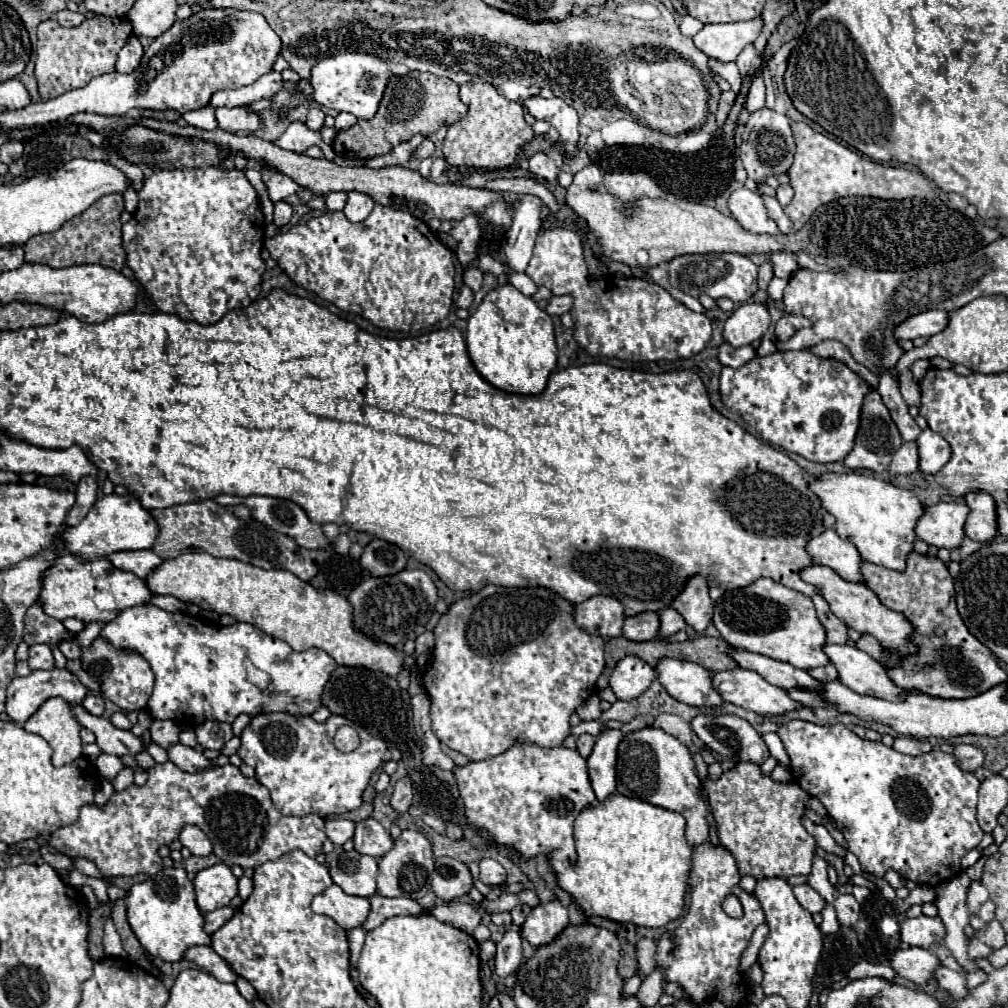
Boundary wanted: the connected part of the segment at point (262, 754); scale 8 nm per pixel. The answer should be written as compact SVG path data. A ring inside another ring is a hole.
M258 714L246 726L240 740L238 756L256 770L256 780L270 790L274 806L286 816L318 814L326 818L330 812L344 814L360 808L362 792L386 752L384 740L370 736L362 726L344 716L330 716L328 722L318 724L312 716ZM344 724L354 726L360 736L360 746L352 754L342 754L332 744L332 736Z

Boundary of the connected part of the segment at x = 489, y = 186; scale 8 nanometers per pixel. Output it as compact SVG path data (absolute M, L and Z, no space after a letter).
M498 178L498 180L488 180L484 187L486 190L494 190L494 192L504 192L504 194L534 194L538 198L544 200L544 204L552 210L552 212L558 212L560 204L556 202L554 194L540 182L536 182L534 178Z

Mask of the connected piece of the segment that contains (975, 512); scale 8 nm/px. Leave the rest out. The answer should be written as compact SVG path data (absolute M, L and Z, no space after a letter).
M986 492L966 494L966 504L970 506L970 516L966 520L966 536L978 542L990 542L998 536L996 504Z

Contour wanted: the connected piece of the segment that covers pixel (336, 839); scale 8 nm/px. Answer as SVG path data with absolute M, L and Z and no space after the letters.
M328 818L326 820L326 836L334 844L344 844L354 836L354 822L348 818Z

